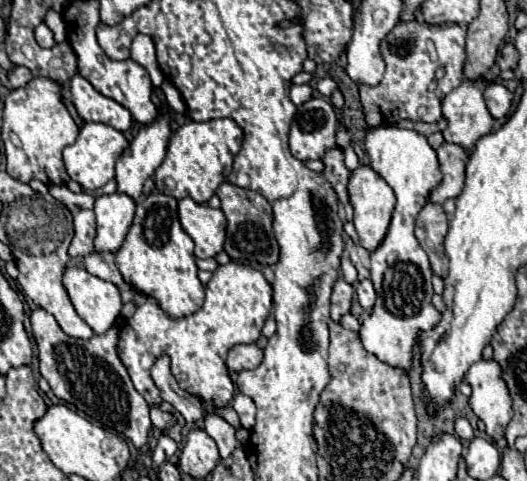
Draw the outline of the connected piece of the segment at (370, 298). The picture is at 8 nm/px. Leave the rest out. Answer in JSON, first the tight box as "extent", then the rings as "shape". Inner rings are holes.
{"extent":[356,279,376,309],"shape":[[[364,279],[360,283],[356,283],[356,293],[358,293],[358,301],[364,309],[372,309],[374,299],[376,299],[376,291],[374,285],[370,283],[370,279]]]}

